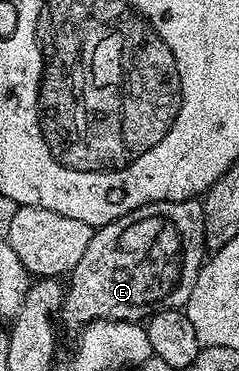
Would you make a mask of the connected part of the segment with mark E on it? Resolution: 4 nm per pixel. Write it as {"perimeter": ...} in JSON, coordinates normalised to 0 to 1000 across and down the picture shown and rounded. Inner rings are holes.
{"perimeter":[[[828,536],[669,542],[540,569],[519,585],[397,620],[385,650],[368,650],[368,671],[351,671],[351,693],[318,704],[285,744],[293,774],[285,763],[255,846],[276,849],[293,871],[356,876],[410,860],[594,865],[649,838],[774,830],[862,685],[854,574]]]}

